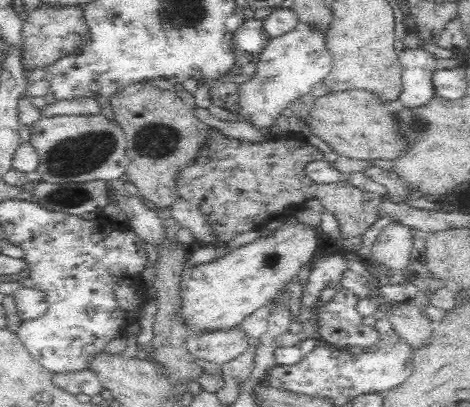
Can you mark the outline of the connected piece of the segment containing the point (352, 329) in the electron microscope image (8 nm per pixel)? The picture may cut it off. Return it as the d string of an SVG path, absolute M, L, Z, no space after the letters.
M342 289L327 304L316 309L316 324L319 328L319 341L330 343L337 348L349 345L365 347L379 337L372 327L364 326L355 310L358 297L350 290Z

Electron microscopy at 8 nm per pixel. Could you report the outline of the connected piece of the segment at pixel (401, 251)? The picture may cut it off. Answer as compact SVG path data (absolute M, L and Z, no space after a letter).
M400 225L386 226L372 242L373 268L384 266L390 274L401 273L409 264L411 250L414 246L414 231Z

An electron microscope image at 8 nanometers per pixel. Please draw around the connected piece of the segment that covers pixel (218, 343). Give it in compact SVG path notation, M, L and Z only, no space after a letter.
M237 329L229 332L188 337L187 349L194 360L224 366L236 360L249 347L249 342Z

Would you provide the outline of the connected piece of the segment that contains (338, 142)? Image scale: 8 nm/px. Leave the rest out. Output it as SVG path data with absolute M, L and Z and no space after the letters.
M362 89L331 92L332 94L326 94L326 96L320 96L320 98L313 97L307 115L302 121L314 138L318 138L324 144L328 144L336 154L347 156L348 158L356 158L356 160L376 158L392 160L407 147L405 142L395 135L395 124L393 124L390 112L385 108L386 103L380 103Z

